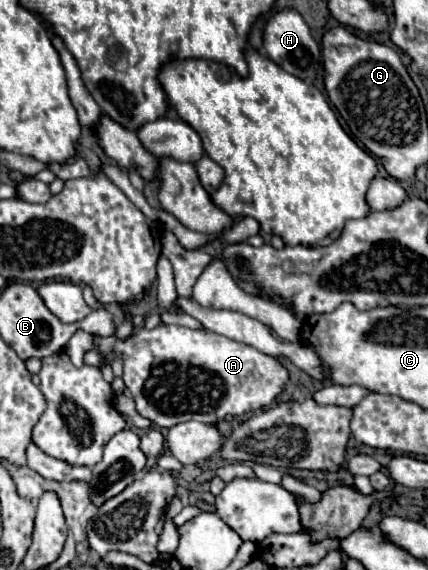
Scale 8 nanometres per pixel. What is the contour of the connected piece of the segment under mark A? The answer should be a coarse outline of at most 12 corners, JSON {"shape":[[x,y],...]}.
{"shape":[[206,329],[94,335],[138,415],[166,429],[270,405],[278,359]]}

